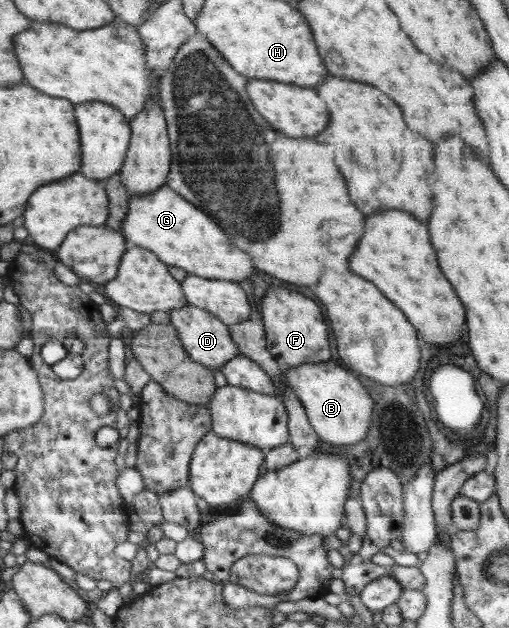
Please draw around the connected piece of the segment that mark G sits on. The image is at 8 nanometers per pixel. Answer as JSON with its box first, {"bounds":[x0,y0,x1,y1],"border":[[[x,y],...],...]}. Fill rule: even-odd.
{"bounds":[120,185,253,283],"border":[[[166,185],[151,194],[130,197],[120,233],[128,245],[153,250],[167,265],[178,266],[199,277],[241,283],[253,274],[251,258],[231,244],[215,220]]]}

